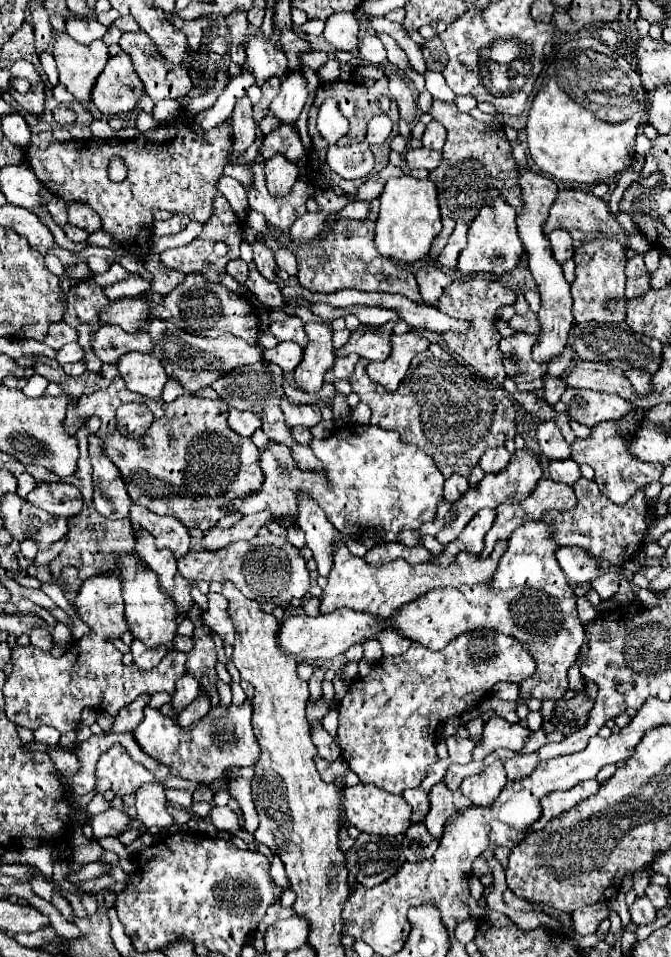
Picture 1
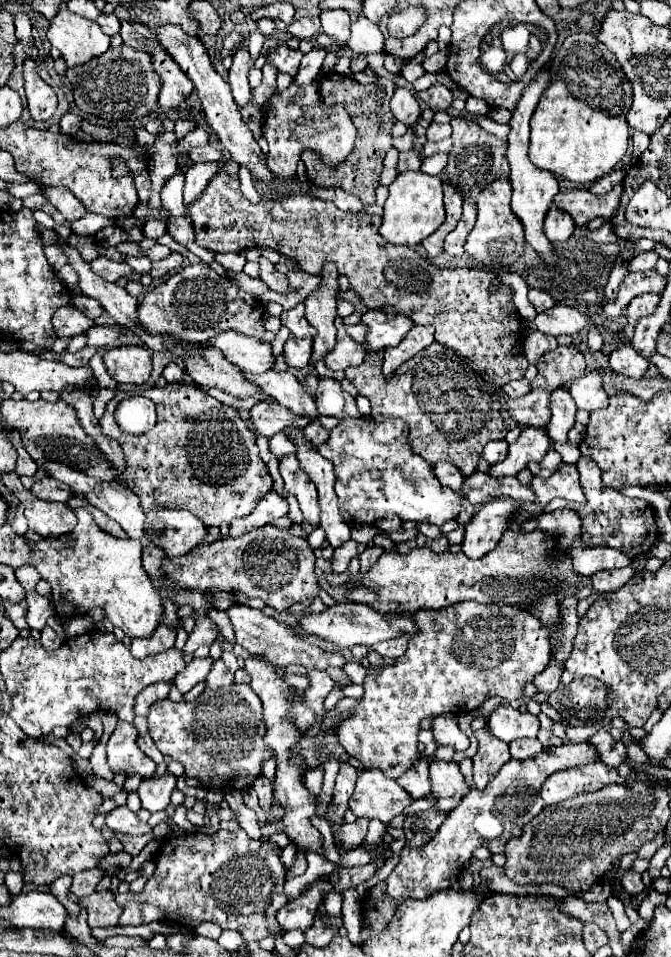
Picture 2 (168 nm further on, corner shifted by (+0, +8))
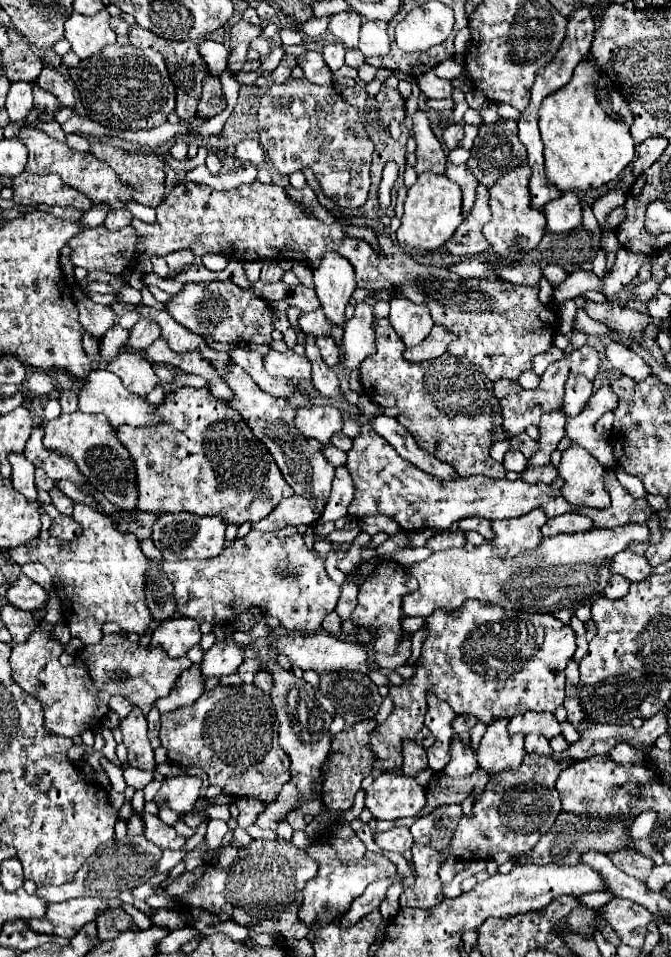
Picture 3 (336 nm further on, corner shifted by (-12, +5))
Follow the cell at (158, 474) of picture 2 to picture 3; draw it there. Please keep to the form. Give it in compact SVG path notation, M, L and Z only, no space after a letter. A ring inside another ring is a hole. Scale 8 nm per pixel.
M184 386L166 392L164 402L156 410L164 419L162 426L130 428L124 424L116 428L118 440L122 440L136 466L138 508L142 512L192 512L198 516L222 516L226 524L254 524L266 518L282 498L294 494L270 452L266 452L266 446L254 440L254 434L242 416L238 416L238 412L234 412L224 400L214 398L208 388ZM174 424L182 424L182 430Z

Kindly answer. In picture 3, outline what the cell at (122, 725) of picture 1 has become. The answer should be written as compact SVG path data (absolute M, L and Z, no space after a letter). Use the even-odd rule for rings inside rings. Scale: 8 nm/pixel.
M192 664L192 668L180 676L178 684L172 688L172 692L156 702L156 708L160 712L170 712L182 706L190 706L200 694L204 692L204 680L200 674L198 664Z

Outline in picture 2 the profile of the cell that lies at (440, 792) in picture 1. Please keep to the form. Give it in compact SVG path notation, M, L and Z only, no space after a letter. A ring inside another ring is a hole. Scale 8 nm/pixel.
M434 759L430 763L430 783L436 795L436 807L442 811L452 811L460 799L470 791L460 773L458 763Z

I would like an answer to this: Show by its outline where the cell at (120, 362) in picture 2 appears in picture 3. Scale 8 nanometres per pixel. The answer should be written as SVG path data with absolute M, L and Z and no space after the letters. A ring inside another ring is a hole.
M120 352L108 364L108 370L120 376L124 386L138 396L146 396L158 384L154 366L140 352Z

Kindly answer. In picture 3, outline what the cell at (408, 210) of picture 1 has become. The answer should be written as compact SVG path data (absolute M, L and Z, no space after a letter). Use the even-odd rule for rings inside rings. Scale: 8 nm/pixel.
M434 172L420 174L416 184L408 190L408 196L404 202L402 224L396 232L398 244L400 246L406 244L418 250L438 250L460 226L462 222L460 206L462 206L462 192L456 182L452 182L444 174L434 174Z

